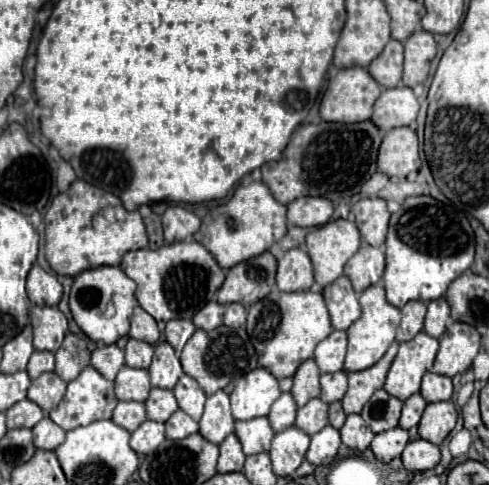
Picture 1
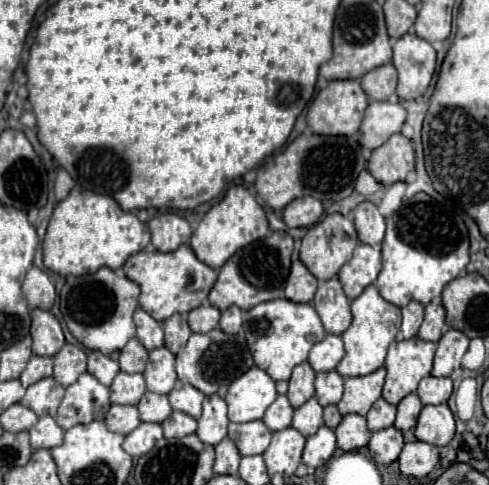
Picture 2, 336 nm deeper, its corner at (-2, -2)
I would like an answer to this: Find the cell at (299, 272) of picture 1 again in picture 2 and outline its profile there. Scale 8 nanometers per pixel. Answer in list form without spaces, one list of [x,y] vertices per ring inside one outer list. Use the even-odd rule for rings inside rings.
[[[292,259],[292,269],[286,279],[286,299],[294,303],[310,303],[314,299],[318,279],[306,269],[300,259]]]

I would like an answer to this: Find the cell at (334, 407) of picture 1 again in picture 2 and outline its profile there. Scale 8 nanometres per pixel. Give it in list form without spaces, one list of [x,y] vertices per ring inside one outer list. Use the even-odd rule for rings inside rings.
[[[336,405],[324,407],[324,425],[326,425],[326,427],[336,429],[336,427],[340,425],[340,421],[342,421],[342,415],[340,415],[340,411],[336,409]]]

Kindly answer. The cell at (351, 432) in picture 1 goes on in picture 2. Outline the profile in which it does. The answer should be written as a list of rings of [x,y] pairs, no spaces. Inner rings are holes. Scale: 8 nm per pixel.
[[[350,413],[344,415],[340,425],[336,427],[336,437],[338,437],[338,447],[342,451],[356,451],[368,445],[370,441],[370,431],[366,427],[366,417]]]

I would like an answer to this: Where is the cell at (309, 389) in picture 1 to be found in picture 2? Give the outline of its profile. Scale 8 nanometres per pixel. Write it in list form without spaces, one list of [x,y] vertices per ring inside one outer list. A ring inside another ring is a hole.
[[[300,363],[294,371],[292,371],[292,377],[290,377],[290,387],[288,387],[288,399],[290,399],[290,405],[294,409],[298,409],[300,405],[304,405],[310,397],[314,397],[314,379],[316,379],[316,373],[312,371],[310,363]]]

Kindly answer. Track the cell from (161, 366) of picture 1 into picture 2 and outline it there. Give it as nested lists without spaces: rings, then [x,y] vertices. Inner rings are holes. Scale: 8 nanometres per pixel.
[[[158,347],[150,351],[148,365],[144,369],[144,379],[148,391],[154,393],[170,393],[176,383],[176,369],[174,369],[174,355],[166,347]]]

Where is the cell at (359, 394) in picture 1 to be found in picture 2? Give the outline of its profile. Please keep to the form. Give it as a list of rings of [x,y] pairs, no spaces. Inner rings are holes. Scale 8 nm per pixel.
[[[380,367],[370,375],[346,379],[344,397],[338,403],[338,411],[342,415],[348,415],[348,413],[366,415],[368,409],[374,405],[374,401],[382,395],[384,375],[386,375],[386,369]]]

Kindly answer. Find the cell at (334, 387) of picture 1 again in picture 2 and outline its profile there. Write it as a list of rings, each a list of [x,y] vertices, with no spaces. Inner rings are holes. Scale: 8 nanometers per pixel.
[[[338,371],[316,375],[316,399],[322,407],[338,403],[342,399],[342,391],[344,391],[344,377],[340,377]]]

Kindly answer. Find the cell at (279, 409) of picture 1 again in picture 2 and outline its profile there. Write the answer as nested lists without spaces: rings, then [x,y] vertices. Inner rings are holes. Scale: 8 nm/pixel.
[[[278,395],[278,399],[266,409],[262,421],[266,423],[266,427],[270,431],[282,431],[292,423],[292,415],[294,415],[294,409],[292,409],[288,397]]]

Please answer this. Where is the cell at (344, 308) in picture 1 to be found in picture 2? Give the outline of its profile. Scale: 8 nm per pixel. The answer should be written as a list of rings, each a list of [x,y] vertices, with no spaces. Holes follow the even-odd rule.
[[[332,277],[324,283],[320,283],[316,295],[314,295],[314,307],[322,319],[322,325],[326,327],[326,333],[342,335],[350,323],[350,301],[338,281],[338,277]]]

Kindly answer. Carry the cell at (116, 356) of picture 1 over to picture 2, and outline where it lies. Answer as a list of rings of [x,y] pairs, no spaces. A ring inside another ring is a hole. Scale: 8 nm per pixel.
[[[88,351],[88,373],[100,379],[100,383],[110,385],[118,371],[120,371],[118,361],[100,351]]]

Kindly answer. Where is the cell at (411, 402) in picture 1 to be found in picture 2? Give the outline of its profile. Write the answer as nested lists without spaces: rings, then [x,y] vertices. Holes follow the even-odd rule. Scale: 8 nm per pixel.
[[[410,393],[408,397],[404,397],[404,399],[398,403],[398,415],[396,415],[394,427],[400,429],[400,431],[414,429],[416,423],[418,423],[418,415],[420,415],[420,411],[422,411],[420,397],[418,397],[416,393]]]

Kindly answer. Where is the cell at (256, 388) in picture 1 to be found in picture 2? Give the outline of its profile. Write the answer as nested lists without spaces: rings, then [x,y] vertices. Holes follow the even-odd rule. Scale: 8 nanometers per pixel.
[[[252,367],[228,387],[228,419],[234,423],[262,419],[264,411],[276,397],[274,379],[260,367]]]

